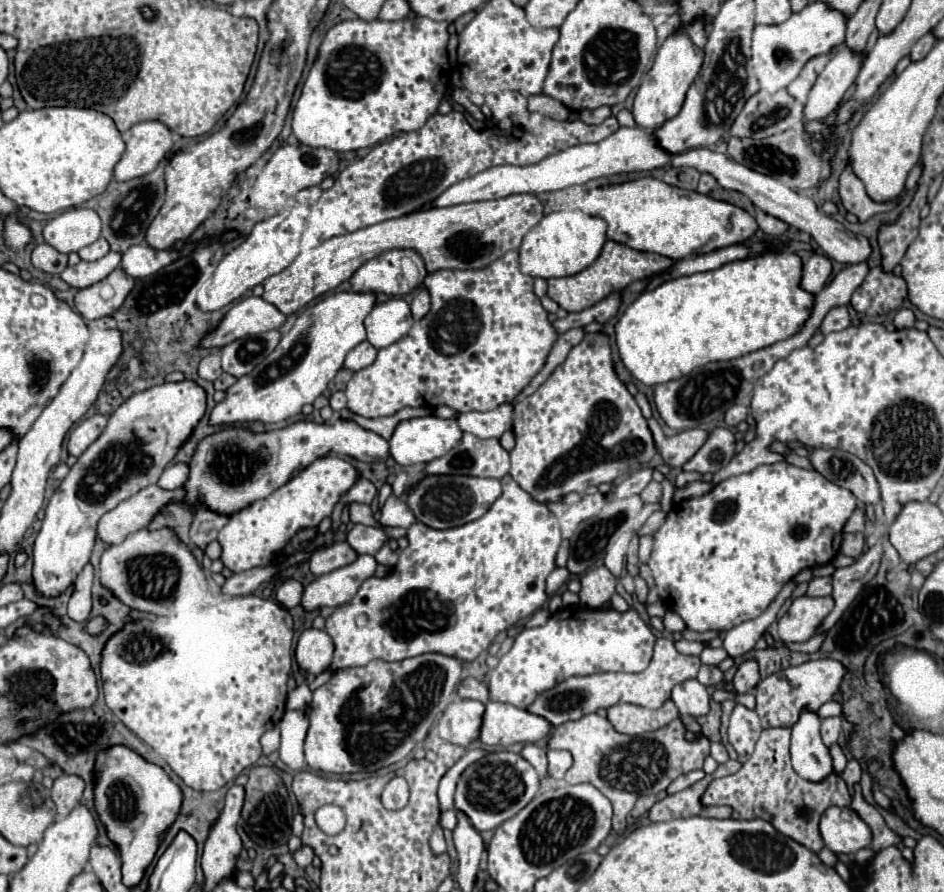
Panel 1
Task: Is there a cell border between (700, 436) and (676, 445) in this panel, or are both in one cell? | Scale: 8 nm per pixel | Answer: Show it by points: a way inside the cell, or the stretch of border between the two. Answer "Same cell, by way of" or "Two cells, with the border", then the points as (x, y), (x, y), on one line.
Same cell, by way of (687, 440)

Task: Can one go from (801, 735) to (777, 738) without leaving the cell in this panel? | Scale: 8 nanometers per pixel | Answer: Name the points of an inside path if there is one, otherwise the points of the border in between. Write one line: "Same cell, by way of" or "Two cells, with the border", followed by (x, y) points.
Two cells, with the border (791, 728), (790, 755), (794, 771), (802, 779), (812, 783), (821, 783), (827, 776), (835, 772)

